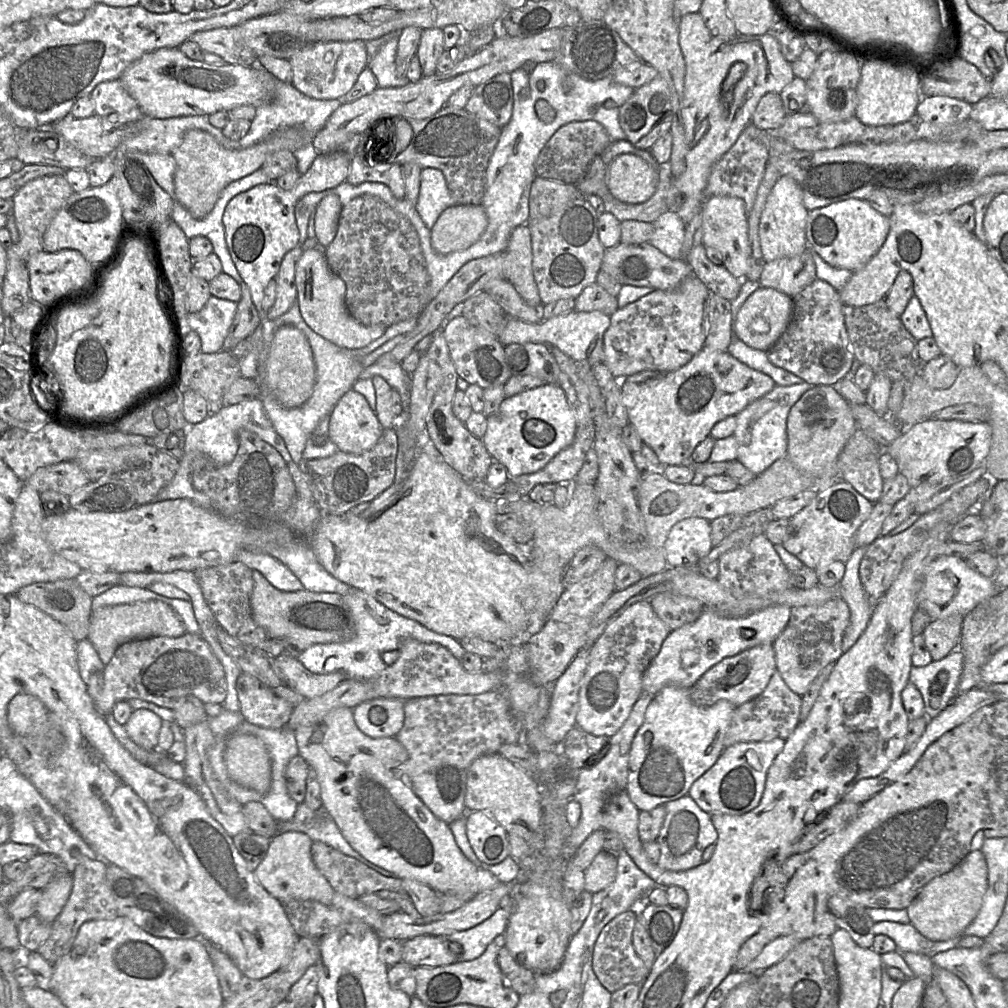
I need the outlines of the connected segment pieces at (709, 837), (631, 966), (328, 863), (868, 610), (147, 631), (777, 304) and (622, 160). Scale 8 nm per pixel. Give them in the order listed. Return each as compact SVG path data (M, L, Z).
M689 795L664 804L666 815L656 839L660 847L660 859L657 865L665 870L685 871L701 865L705 849L716 843L718 833L711 815L703 811Z
M638 909L620 913L601 930L594 945L593 971L610 992L615 992L628 984L642 984L650 972L633 945L633 931L637 918Z
M314 841L311 846L311 857L316 868L328 880L334 891L347 897L357 899L381 890L406 894L402 879L398 877L386 877L365 863L347 856L325 843Z
M867 546L855 548L846 562L845 574L839 583L839 596L848 604L850 610L850 622L842 640L843 653L852 648L860 638L874 610L874 604L870 602L859 577L860 562L866 548Z
M145 601L92 611L87 639L94 646L101 662L107 665L121 644L152 637L176 638L186 633L183 622L170 606L160 601Z
M759 287L739 309L732 324L733 335L747 346L767 352L786 330L792 313L792 298L773 288Z
M618 155L606 168L606 185L618 200L640 204L649 200L656 191L658 175L642 158Z

